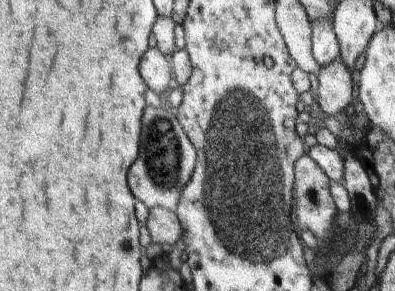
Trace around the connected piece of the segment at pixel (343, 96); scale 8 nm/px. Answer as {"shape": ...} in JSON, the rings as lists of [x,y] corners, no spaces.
{"shape":[[[338,58],[329,66],[323,66],[317,75],[316,100],[329,116],[343,112],[352,99],[352,71]]]}

